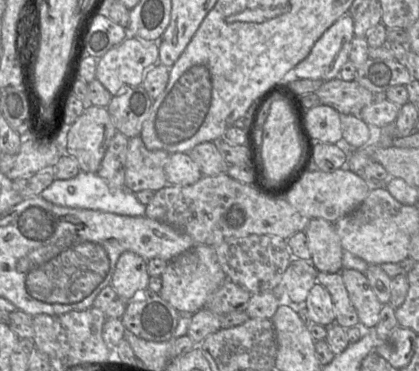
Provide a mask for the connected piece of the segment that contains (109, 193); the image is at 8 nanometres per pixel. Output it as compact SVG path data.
M80 171L74 178L55 179L40 196L55 205L104 211L126 216L144 216L146 205L140 203L135 193L125 189L111 188L97 173Z

